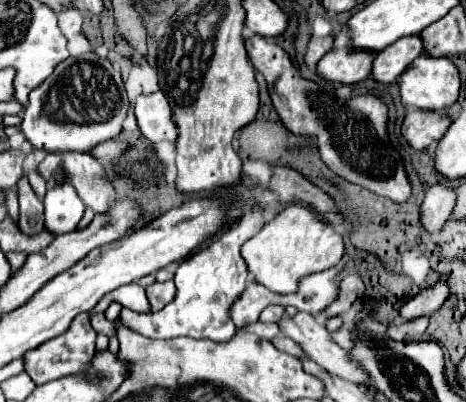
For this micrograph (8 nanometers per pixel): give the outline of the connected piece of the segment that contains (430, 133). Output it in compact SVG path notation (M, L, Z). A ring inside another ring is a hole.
M408 106L402 122L402 138L414 150L426 150L432 142L438 142L444 136L448 126L450 126L450 120L444 114L440 112L428 114Z

